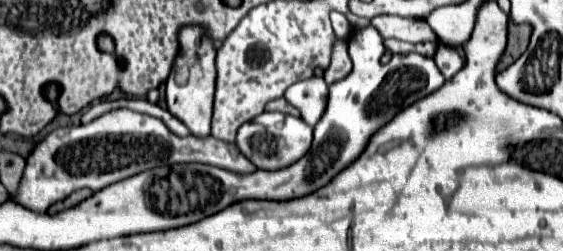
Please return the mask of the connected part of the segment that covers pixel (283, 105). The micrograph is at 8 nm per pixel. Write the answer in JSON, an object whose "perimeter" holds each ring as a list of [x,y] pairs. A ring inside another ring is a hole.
{"perimeter":[[[274,99],[274,101],[270,101],[268,105],[266,105],[266,111],[280,111],[280,113],[288,113],[288,115],[296,115],[296,117],[300,117],[300,113],[298,113],[298,109],[294,109],[286,99]]]}

